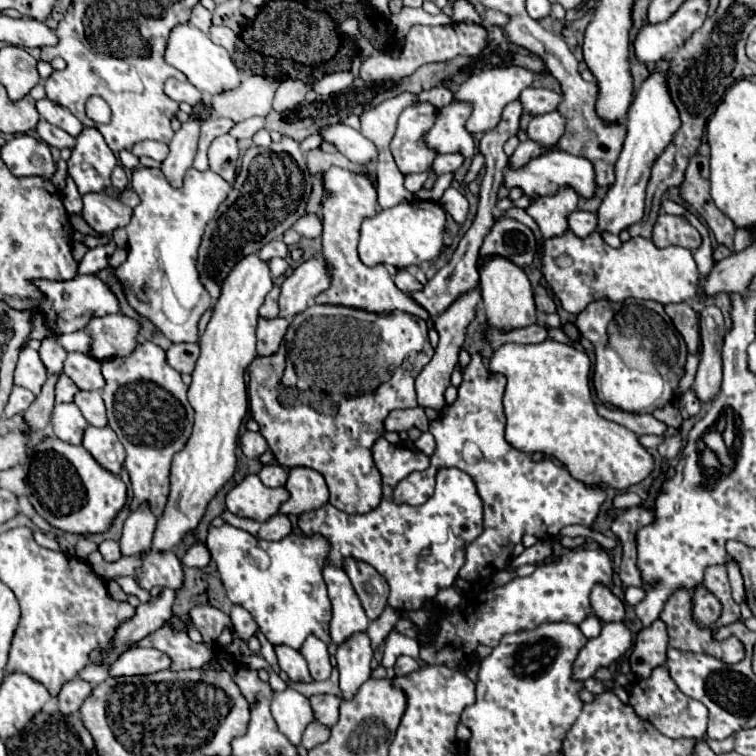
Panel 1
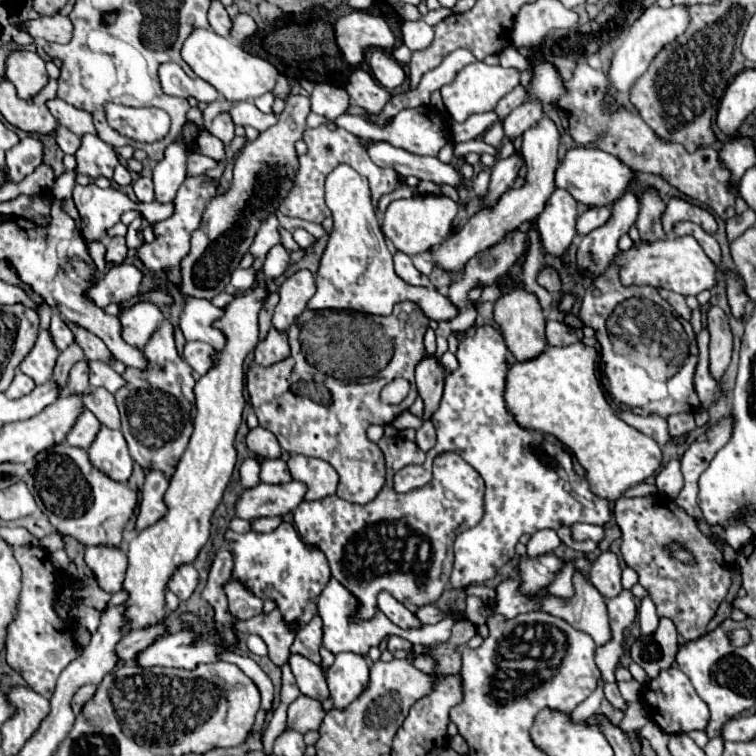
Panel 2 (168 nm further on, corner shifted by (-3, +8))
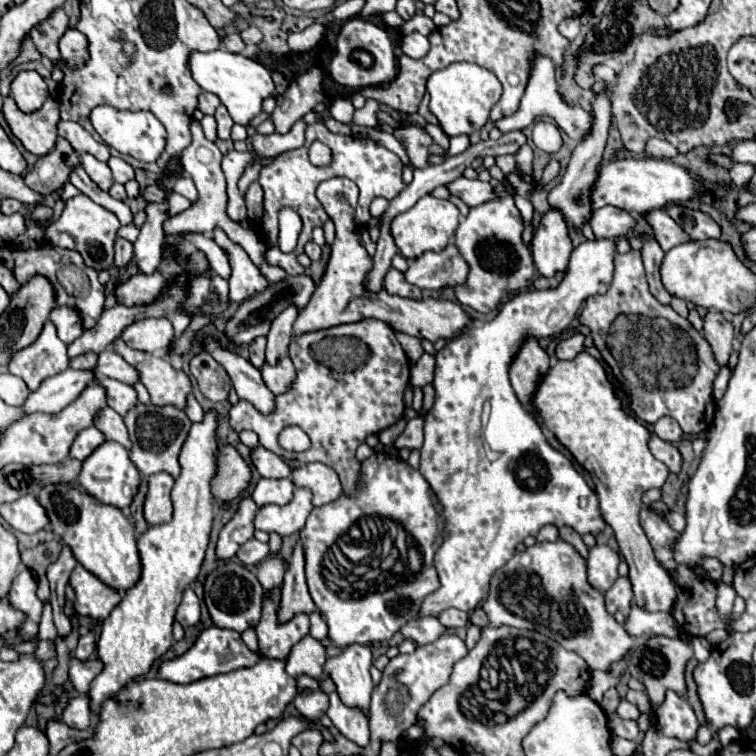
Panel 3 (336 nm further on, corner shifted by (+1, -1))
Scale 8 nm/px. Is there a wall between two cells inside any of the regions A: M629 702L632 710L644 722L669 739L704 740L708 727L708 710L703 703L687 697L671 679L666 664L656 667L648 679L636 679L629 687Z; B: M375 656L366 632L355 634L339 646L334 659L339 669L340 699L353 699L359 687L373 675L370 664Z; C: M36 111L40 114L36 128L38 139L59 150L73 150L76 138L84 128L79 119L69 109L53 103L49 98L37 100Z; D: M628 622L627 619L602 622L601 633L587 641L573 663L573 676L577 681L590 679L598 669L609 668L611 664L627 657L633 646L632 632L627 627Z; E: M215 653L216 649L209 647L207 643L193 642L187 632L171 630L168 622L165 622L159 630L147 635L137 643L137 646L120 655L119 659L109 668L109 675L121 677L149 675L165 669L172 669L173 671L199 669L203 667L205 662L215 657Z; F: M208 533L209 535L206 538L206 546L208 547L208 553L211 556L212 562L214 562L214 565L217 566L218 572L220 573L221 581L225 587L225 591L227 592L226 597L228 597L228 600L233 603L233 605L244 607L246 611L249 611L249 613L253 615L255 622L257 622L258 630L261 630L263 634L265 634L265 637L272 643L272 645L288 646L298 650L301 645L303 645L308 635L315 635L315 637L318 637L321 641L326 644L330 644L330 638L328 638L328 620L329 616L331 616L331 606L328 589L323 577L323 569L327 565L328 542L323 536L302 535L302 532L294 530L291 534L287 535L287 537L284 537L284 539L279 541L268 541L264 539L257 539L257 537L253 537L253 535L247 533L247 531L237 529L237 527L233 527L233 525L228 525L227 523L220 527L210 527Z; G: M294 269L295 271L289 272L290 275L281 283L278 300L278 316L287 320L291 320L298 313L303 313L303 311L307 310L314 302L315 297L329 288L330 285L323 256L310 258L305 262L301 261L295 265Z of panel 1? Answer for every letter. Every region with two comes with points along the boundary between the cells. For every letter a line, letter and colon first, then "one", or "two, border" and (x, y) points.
A: one
B: one
C: two, border (40, 118), (43, 117), (75, 138)
D: one
E: two, border (137, 646), (154, 647), (162, 650), (170, 659), (170, 668)
F: one
G: one

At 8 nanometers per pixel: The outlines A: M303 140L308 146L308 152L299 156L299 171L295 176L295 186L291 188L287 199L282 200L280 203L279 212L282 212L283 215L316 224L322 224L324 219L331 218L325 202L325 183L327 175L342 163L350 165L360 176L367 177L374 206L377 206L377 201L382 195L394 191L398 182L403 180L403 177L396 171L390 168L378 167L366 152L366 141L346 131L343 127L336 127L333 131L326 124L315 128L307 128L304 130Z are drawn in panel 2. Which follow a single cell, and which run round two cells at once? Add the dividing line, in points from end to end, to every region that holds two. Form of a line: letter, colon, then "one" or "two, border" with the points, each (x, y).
A: one

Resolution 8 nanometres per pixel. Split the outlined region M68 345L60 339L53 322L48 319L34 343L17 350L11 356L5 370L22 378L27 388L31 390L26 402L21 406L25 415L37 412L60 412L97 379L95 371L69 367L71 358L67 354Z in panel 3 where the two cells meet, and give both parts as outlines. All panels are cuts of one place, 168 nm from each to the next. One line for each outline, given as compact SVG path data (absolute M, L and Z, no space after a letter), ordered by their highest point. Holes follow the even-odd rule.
M48 319L34 343L14 352L5 370L22 378L29 390L37 390L45 378L69 368L71 358L67 354L68 345L60 339L53 322Z
M66 368L45 378L37 390L31 391L21 410L25 415L60 412L96 379L95 371Z

